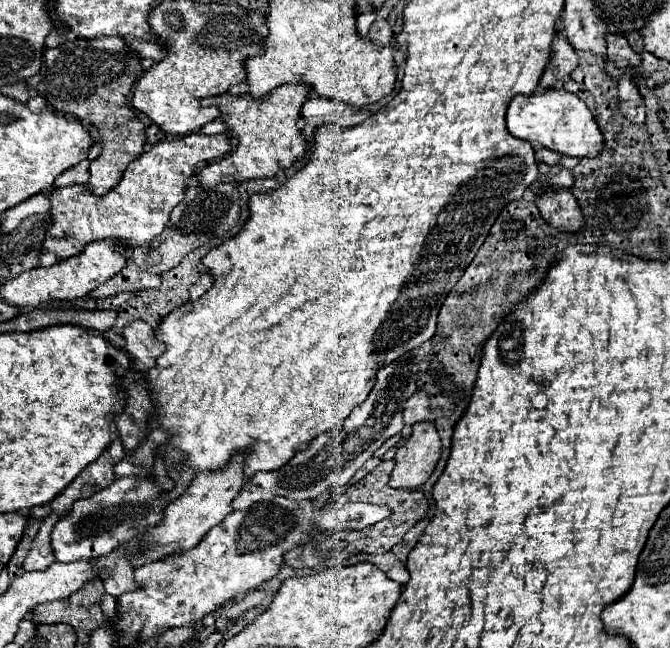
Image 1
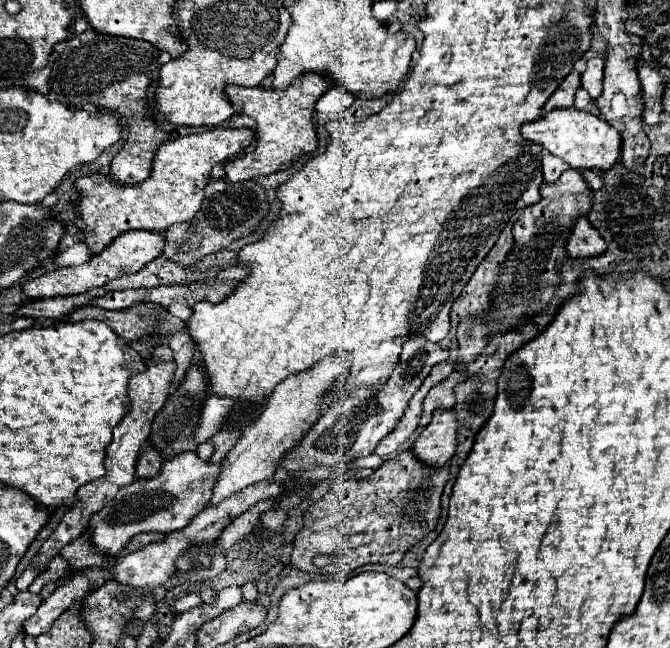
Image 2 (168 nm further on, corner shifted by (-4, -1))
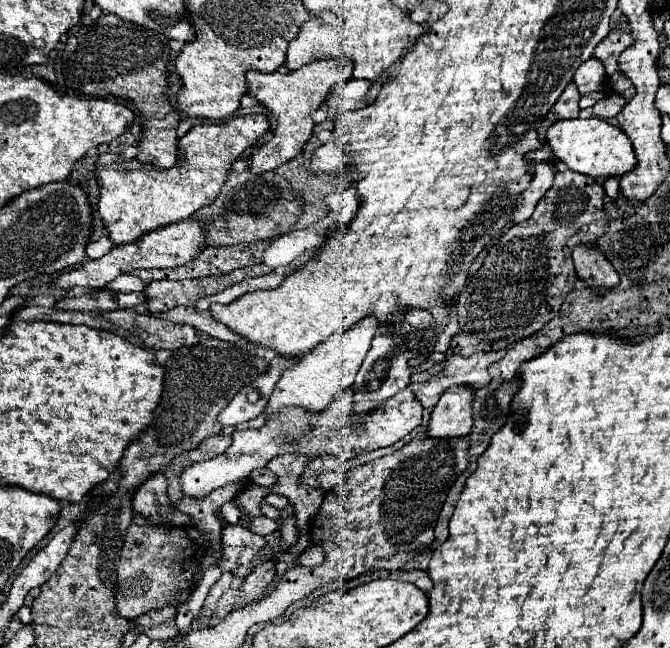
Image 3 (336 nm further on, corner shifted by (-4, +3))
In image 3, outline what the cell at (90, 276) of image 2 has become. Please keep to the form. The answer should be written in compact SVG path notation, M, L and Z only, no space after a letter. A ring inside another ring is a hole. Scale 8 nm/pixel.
M183 220L183 222L173 222L169 226L157 228L153 232L143 234L141 238L137 238L135 242L129 244L121 244L121 246L113 246L103 258L99 260L87 260L83 264L79 264L79 268L67 270L63 272L59 278L55 278L51 282L53 288L105 288L107 282L111 282L113 278L133 272L137 268L173 268L173 266L183 266L187 262L191 262L199 252L203 250L203 226L191 220Z

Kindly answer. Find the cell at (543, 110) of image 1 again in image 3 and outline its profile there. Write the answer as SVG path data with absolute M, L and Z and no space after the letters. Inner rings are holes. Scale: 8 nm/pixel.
M597 116L589 120L581 120L581 118L557 120L553 126L547 128L545 134L547 134L547 144L557 160L565 162L569 170L587 174L595 180L603 180L607 176L623 176L637 162L625 132L619 126L613 126Z

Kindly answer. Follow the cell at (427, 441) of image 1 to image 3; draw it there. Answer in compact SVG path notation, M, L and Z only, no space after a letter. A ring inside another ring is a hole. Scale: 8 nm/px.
M451 386L431 412L427 434L431 438L465 438L471 432L473 390L469 386Z

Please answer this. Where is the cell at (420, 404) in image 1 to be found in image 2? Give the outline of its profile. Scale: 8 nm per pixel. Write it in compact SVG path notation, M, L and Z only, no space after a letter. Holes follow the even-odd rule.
M453 372L449 378L445 378L443 382L439 382L437 386L433 386L427 394L427 398L423 401L423 416L419 420L419 428L425 428L431 422L431 414L437 408L453 408L455 406L455 394L453 388L466 379L465 374Z

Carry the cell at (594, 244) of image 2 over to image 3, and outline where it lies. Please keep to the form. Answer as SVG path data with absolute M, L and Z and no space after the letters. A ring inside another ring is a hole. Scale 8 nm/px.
M579 244L573 250L573 262L577 276L591 288L613 288L619 282L615 268L595 244Z

